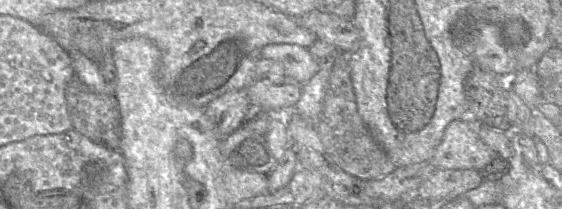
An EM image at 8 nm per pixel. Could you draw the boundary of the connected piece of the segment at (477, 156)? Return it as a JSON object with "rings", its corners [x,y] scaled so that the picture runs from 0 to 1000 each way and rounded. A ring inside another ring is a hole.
{"rings":[[[836,565],[804,579],[765,761],[778,809],[845,809],[854,818],[884,732],[842,617]]]}

